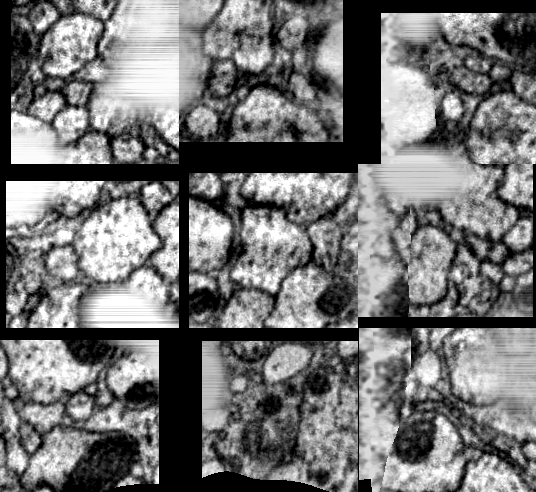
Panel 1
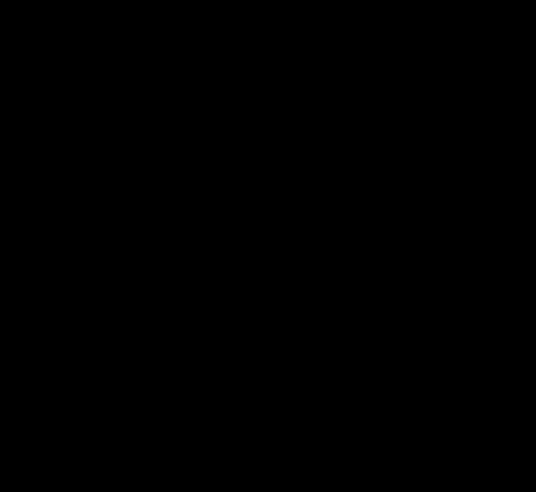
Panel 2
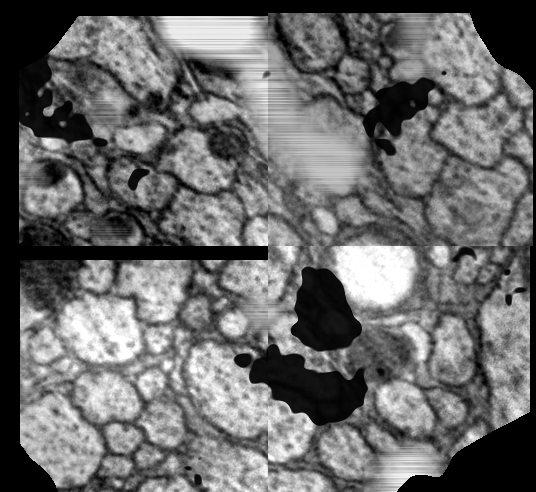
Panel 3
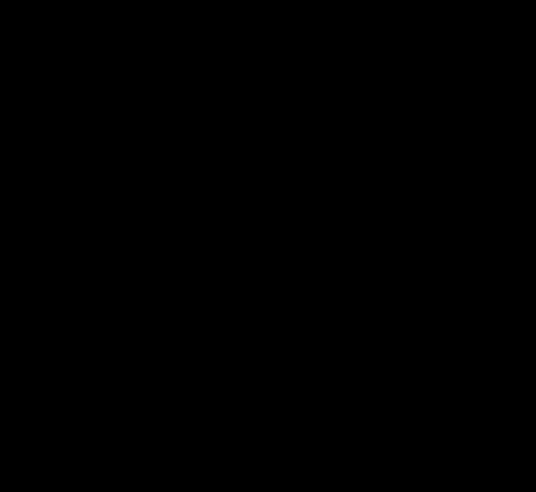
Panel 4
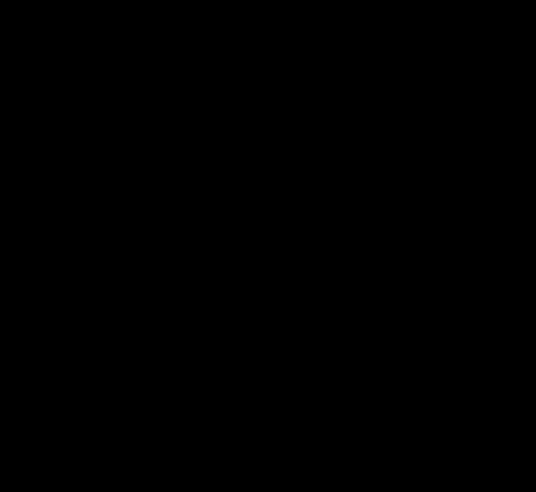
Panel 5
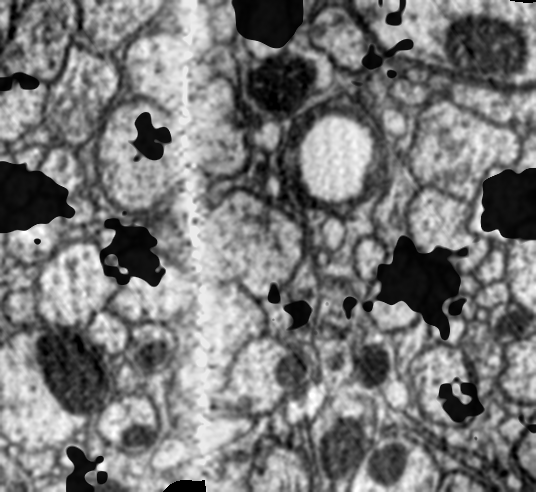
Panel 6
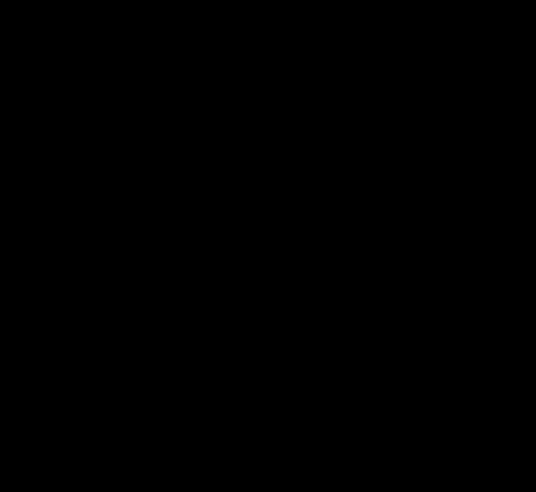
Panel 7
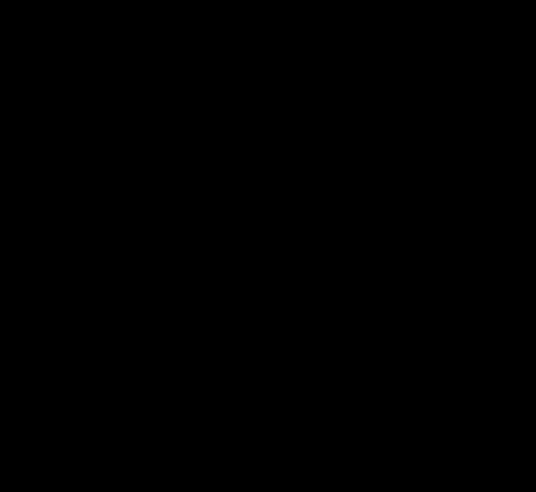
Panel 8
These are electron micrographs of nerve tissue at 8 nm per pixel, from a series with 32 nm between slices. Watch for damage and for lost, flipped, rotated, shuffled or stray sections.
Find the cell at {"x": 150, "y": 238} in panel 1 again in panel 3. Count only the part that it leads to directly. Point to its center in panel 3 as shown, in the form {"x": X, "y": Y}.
{"x": 101, "y": 329}

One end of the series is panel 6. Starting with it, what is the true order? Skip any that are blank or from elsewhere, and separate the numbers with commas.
6, 3, 1

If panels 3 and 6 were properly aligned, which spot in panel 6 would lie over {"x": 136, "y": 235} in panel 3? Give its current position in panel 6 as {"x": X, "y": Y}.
{"x": 165, "y": 335}

